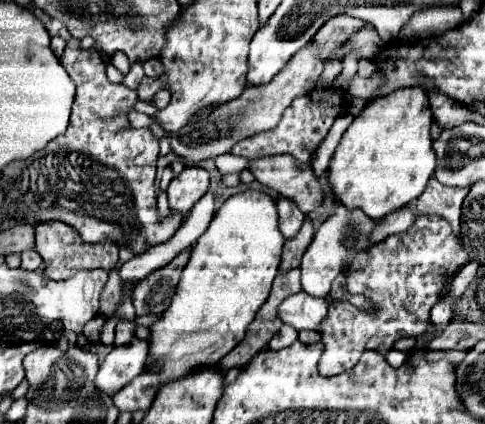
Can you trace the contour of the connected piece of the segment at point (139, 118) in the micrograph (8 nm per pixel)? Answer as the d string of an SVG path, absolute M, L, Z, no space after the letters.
M133 110L128 114L128 117L131 126L134 128L147 127L152 132L154 132L154 134L156 134L158 138L160 138L160 136L164 134L163 129L160 128L160 125L157 122L155 122L149 115Z

